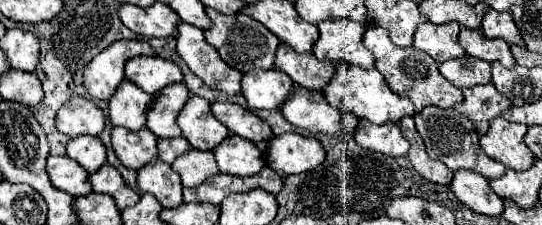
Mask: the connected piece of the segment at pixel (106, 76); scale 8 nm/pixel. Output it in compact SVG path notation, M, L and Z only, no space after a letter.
M116 41L84 69L84 87L94 99L110 99L124 81L124 63L136 55L156 55L146 41Z

